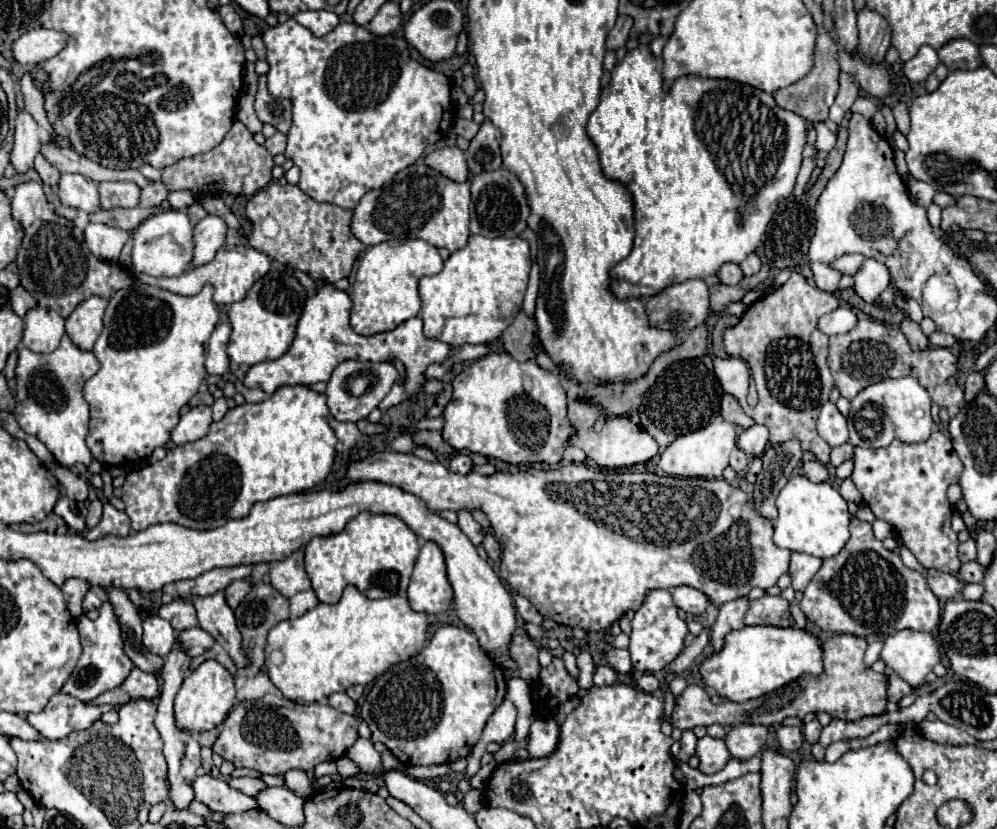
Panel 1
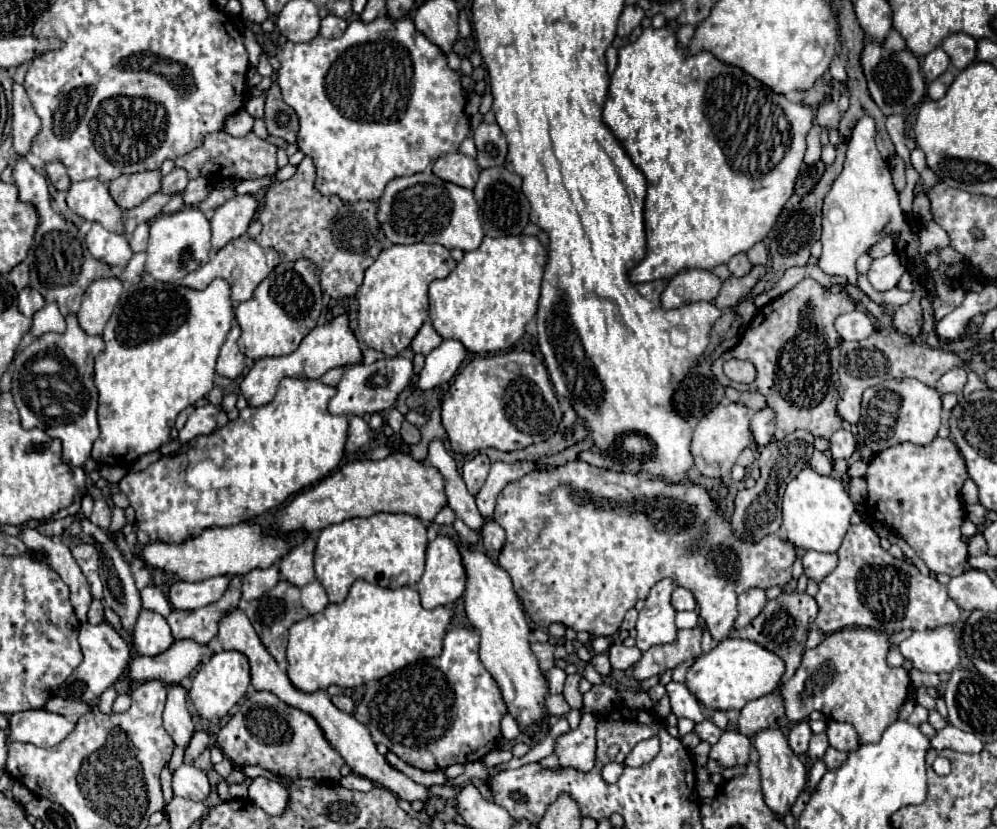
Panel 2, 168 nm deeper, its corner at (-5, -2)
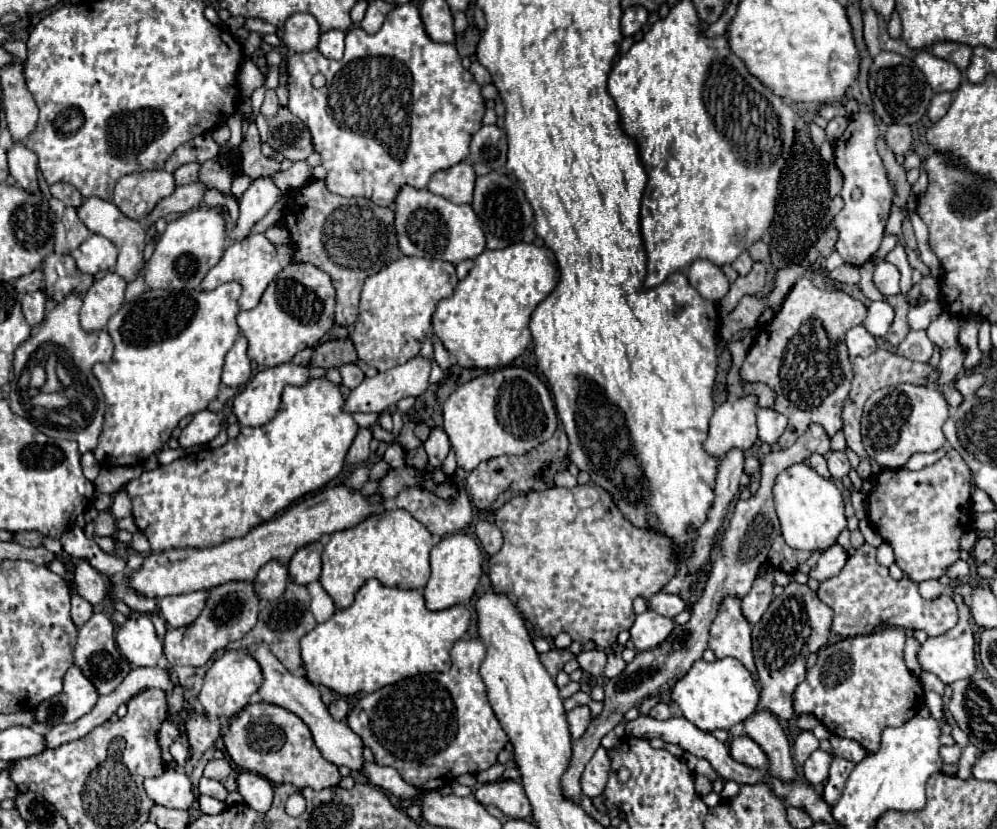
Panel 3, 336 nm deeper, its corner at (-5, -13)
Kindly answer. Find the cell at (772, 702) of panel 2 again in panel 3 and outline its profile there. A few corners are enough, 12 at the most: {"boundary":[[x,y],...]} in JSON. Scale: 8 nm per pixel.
{"boundary":[[791,581],[753,625],[759,709],[791,719],[833,609]]}

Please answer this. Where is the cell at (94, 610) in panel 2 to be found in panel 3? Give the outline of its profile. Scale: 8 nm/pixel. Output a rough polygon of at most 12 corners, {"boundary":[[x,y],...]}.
{"boundary":[[93,613],[79,627],[73,665],[99,695],[133,671],[115,645],[113,623]]}

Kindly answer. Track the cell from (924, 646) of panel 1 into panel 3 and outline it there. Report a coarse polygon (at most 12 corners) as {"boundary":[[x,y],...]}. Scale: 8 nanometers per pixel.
{"boundary":[[963,603],[959,623],[929,637],[919,663],[943,683],[975,673],[975,637]]}

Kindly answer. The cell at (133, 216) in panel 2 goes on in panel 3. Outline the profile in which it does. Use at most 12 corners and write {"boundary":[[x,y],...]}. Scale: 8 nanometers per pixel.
{"boundary":[[201,181],[179,185],[157,203],[147,219],[185,213],[203,201],[209,187]]}

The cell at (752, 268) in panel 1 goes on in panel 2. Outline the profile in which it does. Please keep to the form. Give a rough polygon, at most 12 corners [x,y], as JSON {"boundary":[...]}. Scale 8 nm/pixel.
{"boundary":[[757,242],[747,258],[753,266],[767,264],[767,246]]}

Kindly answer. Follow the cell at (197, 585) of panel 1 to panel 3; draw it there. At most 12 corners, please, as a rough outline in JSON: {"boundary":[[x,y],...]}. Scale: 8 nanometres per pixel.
{"boundary":[[205,591],[159,601],[169,627],[185,627],[205,605]]}

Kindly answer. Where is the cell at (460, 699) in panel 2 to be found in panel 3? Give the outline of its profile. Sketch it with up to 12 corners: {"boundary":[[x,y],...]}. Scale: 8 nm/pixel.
{"boundary":[[461,639],[447,673],[359,699],[347,717],[377,765],[441,789],[507,743]]}

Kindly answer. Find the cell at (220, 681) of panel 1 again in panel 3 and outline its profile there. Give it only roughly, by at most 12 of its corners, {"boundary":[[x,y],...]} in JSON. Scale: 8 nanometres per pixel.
{"boundary":[[225,651],[205,673],[199,703],[231,717],[261,687],[247,651]]}

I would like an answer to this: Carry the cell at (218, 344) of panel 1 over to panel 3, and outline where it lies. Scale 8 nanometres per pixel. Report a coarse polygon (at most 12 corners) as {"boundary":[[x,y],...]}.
{"boundary":[[237,337],[223,365],[223,383],[239,389],[251,377],[247,339]]}

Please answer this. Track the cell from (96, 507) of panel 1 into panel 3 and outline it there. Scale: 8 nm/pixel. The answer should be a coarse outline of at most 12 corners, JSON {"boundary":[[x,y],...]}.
{"boundary":[[101,511],[95,519],[95,535],[111,537],[117,521],[109,511]]}

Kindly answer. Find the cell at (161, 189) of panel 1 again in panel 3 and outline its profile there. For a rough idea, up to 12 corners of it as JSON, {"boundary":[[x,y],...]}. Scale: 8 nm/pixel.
{"boundary":[[201,163],[181,165],[175,171],[177,185],[197,181]]}

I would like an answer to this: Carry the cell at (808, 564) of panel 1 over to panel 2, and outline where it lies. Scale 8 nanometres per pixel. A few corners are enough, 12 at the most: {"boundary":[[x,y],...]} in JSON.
{"boundary":[[807,550],[805,576],[817,584],[837,566],[837,554]]}

